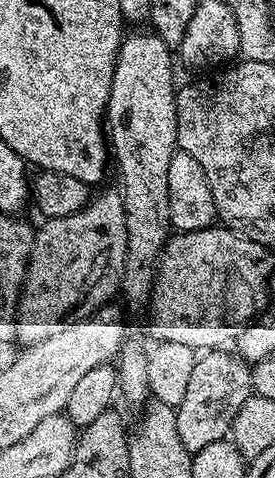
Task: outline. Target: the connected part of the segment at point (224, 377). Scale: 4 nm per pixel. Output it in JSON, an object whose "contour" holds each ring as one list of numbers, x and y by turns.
{"contour":[[210,349,199,354,196,369,192,369,192,377,188,380,188,390,184,392,184,401,180,401,176,408,176,429,180,433,180,441,184,441,184,449,193,453,212,445,212,441,227,438,230,427,236,421,236,413,240,413,244,401,248,401,253,390,254,376,251,364,241,355,230,349]]}

